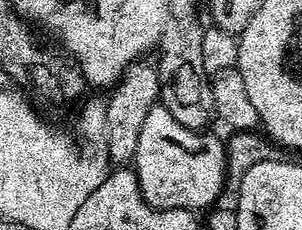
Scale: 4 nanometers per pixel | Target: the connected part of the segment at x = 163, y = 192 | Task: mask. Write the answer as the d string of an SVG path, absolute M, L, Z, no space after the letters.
M162 104L154 105L146 112L146 120L142 124L142 132L138 132L138 148L134 159L136 179L140 185L146 204L159 210L182 208L193 212L201 212L215 203L222 192L224 183L224 142L216 139L209 132L192 130L179 123Z

